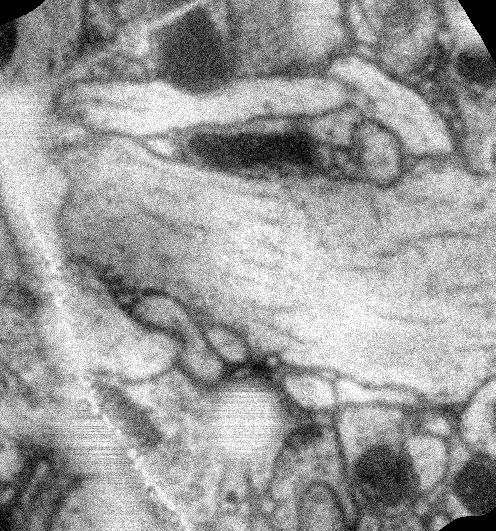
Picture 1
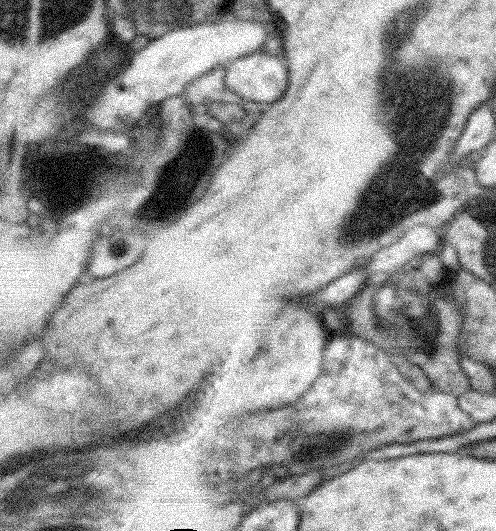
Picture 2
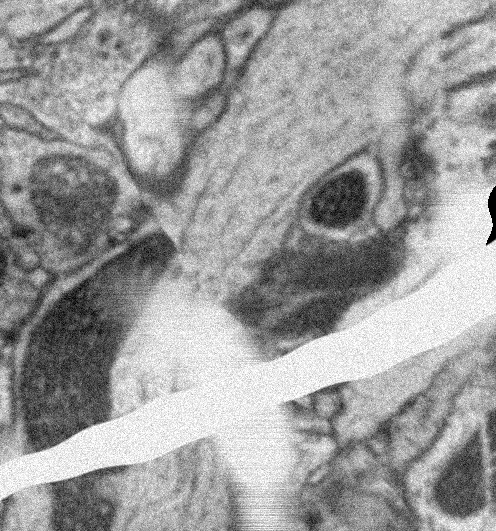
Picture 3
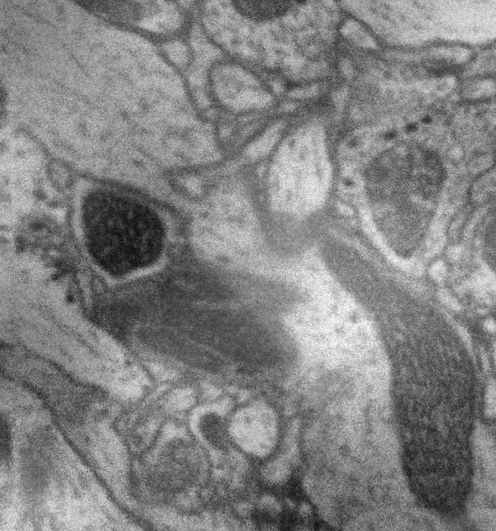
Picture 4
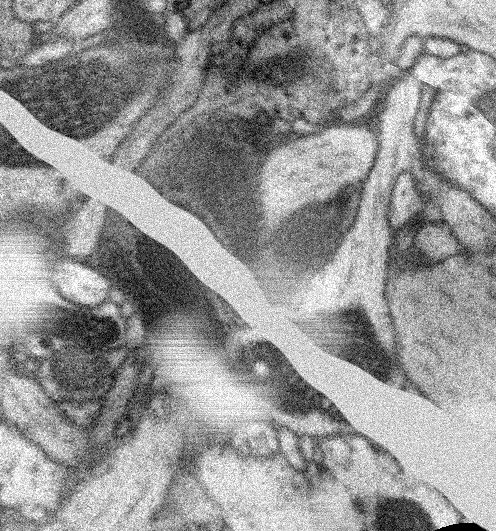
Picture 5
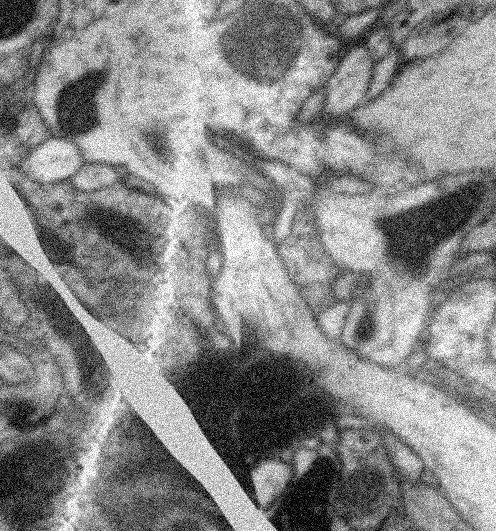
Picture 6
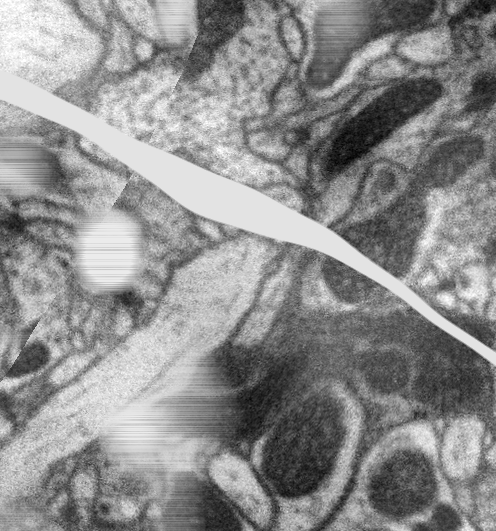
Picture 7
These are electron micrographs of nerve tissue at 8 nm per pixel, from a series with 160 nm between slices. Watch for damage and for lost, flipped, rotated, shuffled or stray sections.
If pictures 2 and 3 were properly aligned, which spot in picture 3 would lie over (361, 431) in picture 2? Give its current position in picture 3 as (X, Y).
(74, 46)

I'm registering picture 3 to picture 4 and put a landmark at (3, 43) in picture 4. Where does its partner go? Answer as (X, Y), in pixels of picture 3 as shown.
(440, 0)

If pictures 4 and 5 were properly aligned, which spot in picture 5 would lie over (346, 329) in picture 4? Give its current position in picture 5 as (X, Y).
(184, 149)

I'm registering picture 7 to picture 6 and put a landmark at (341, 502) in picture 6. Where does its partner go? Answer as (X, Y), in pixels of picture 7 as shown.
(156, 494)

